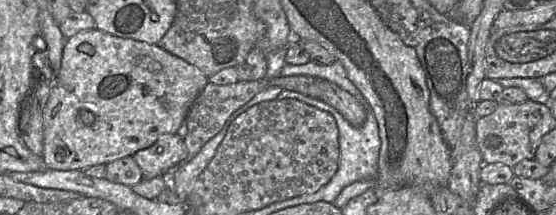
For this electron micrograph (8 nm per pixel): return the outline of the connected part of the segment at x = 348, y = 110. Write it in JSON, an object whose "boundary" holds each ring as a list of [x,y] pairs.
{"boundary":[[[326,79],[315,81],[319,88],[319,99],[334,107],[350,124],[360,127],[366,120],[366,109],[349,92]]]}

